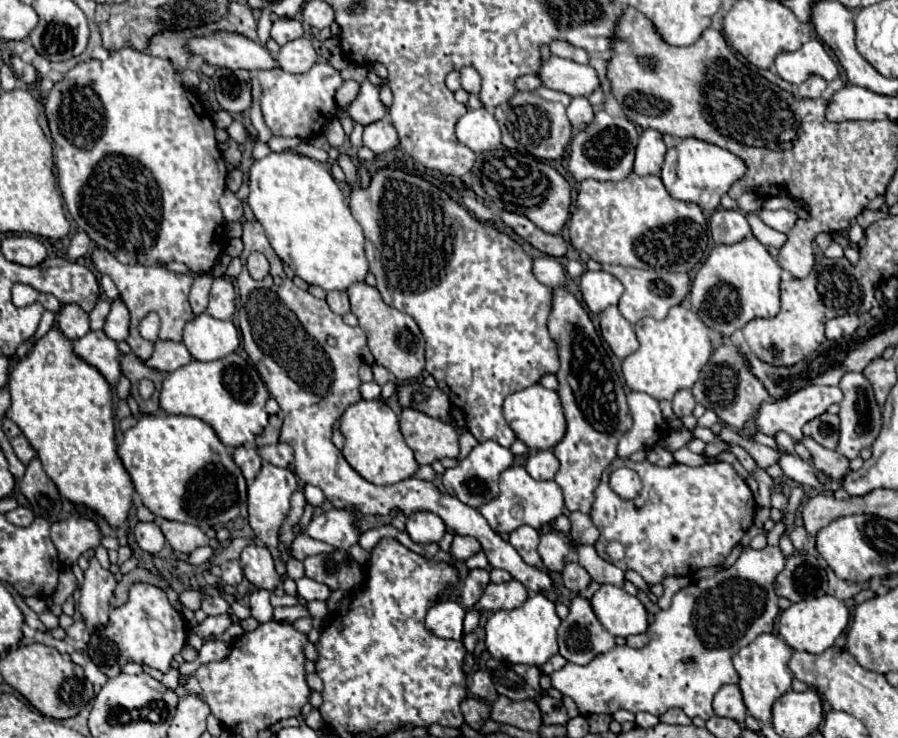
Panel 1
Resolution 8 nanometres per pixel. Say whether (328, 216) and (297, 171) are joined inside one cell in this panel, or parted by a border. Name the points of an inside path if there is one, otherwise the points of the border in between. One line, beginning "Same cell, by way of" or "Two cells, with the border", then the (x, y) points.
Same cell, by way of (303, 201)

